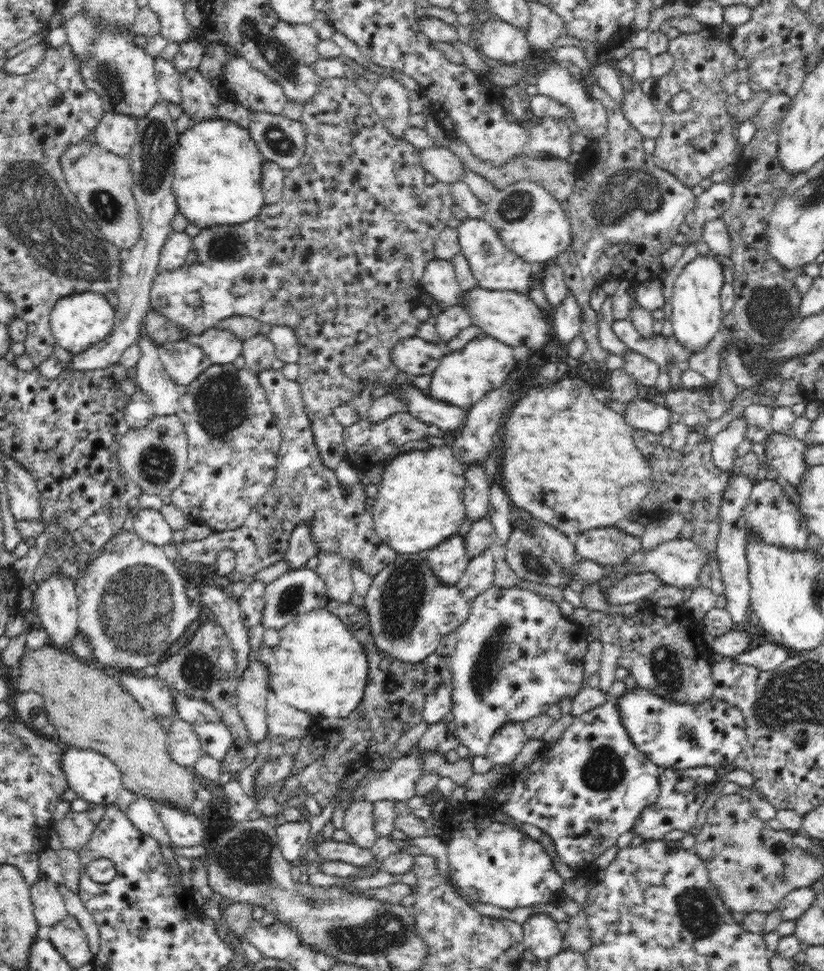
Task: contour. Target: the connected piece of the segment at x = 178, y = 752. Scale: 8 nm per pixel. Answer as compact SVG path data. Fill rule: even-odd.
M175 719L168 731L171 761L191 768L204 755L202 744L193 726Z

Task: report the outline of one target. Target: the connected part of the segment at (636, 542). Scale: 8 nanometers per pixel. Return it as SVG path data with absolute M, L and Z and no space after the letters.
M600 528L573 538L576 553L598 565L619 567L640 551L640 539L618 528Z

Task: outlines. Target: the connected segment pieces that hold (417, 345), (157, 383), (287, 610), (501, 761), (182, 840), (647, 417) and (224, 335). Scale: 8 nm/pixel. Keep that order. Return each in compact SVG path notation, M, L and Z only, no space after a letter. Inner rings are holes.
M412 337L399 342L391 350L391 359L399 371L409 375L410 382L417 376L432 375L442 364L444 350L438 343Z
M144 321L138 328L136 344L140 347L141 354L134 374L138 390L149 396L157 415L175 414L182 389L168 376L161 363L159 345L145 332Z
M307 567L293 569L265 586L265 609L262 624L265 628L284 628L297 614L306 614L318 608L326 599L326 587L322 577Z
M508 722L492 736L487 758L493 765L511 765L528 740L524 724Z
M156 803L156 812L177 847L195 847L205 838L206 823L192 813L184 813L168 803Z
M636 399L627 404L625 420L635 429L662 435L676 421L671 409L659 399Z
M215 326L201 332L193 341L208 356L211 364L231 364L243 349L243 341L232 331Z

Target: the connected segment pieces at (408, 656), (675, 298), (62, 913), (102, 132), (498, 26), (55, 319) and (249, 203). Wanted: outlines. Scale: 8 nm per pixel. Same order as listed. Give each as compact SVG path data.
M399 553L396 560L384 566L383 570L372 578L372 586L359 601L368 611L376 651L387 653L396 658L399 663L406 664L424 662L430 654L434 654L438 644L467 619L472 608L471 600L468 600L456 585L450 586L438 580L422 553Z
M699 255L676 278L670 300L672 305L670 319L674 337L690 355L702 352L721 328L724 315L720 292L724 282L721 263L714 257L702 258Z
M44 882L34 883L30 887L31 901L34 905L36 922L42 926L54 926L67 915L65 900L62 900L60 894L50 894L50 890L46 890L48 886Z
M105 112L93 132L96 143L112 154L128 157L137 135L136 118Z
M503 20L486 21L478 30L477 37L478 52L506 65L520 65L531 51L525 31Z
M82 292L58 300L52 308L49 323L55 344L73 354L84 352L98 344L110 334L115 319L115 309L108 304L105 296L96 292Z
M218 118L200 120L190 124L180 133L174 154L172 190L177 207L187 220L194 222L200 230L217 225L243 224L252 220L263 209L265 200L261 180L265 158L247 128L242 128L230 120Z

